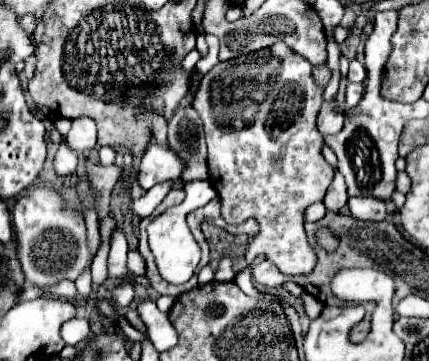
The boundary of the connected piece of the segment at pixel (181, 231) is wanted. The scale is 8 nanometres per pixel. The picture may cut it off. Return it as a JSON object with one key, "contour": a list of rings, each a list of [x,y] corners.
{"contour":[[[192,181],[184,187],[184,191],[188,193],[188,197],[181,204],[166,209],[162,215],[154,217],[152,223],[148,225],[148,243],[156,257],[158,271],[168,283],[176,283],[176,285],[186,283],[192,277],[192,273],[200,261],[200,247],[194,241],[194,237],[190,235],[190,229],[186,225],[186,215],[196,207],[202,207],[204,203],[208,203],[212,199],[212,195],[216,195],[214,187],[210,187],[210,181]]]}

